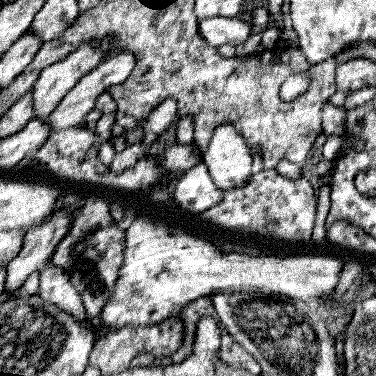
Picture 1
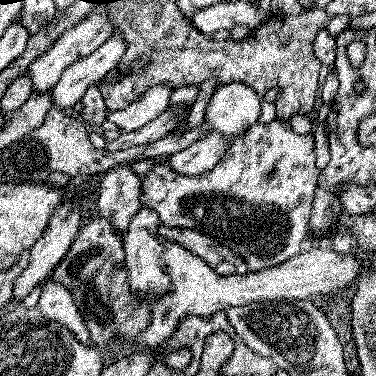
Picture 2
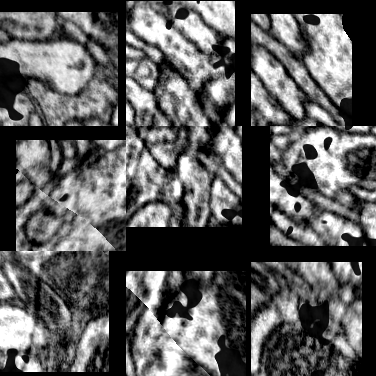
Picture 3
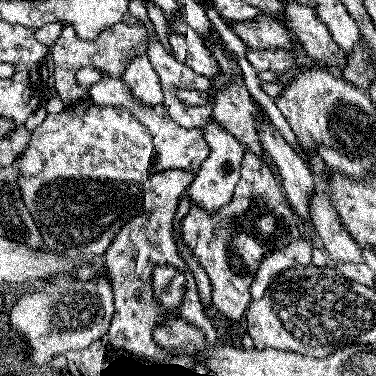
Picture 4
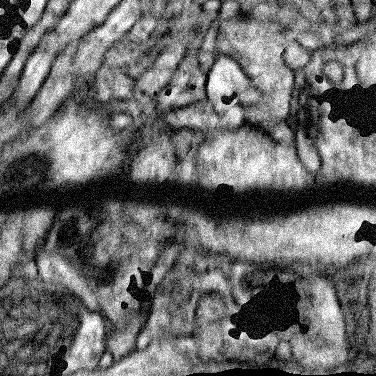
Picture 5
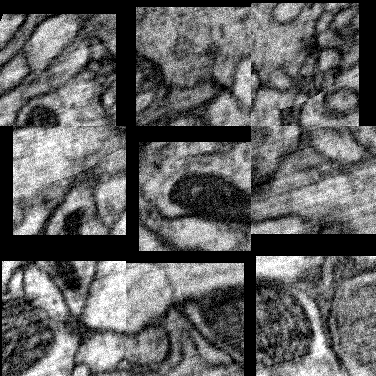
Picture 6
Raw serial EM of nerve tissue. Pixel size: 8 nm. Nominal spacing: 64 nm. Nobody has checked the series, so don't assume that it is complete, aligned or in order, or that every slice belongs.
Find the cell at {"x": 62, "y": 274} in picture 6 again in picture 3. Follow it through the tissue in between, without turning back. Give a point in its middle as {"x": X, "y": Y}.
{"x": 218, "y": 328}

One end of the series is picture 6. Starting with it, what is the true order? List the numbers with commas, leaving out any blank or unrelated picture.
6, 1, 2, 5, 4, 3

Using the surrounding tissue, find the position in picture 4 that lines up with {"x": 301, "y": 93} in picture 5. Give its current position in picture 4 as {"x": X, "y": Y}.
{"x": 44, "y": 68}

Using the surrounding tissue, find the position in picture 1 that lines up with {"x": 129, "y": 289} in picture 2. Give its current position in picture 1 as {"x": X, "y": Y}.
{"x": 130, "y": 261}

